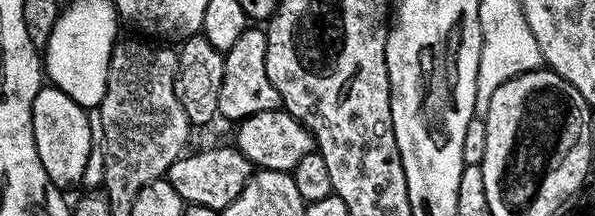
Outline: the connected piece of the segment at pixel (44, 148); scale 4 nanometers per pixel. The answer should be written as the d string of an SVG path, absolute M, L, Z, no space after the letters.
M42 87L32 104L32 126L34 147L38 147L38 159L46 167L46 175L61 191L68 191L71 185L80 185L86 171L86 161L91 151L91 129L88 110L83 109L70 95L55 87Z

